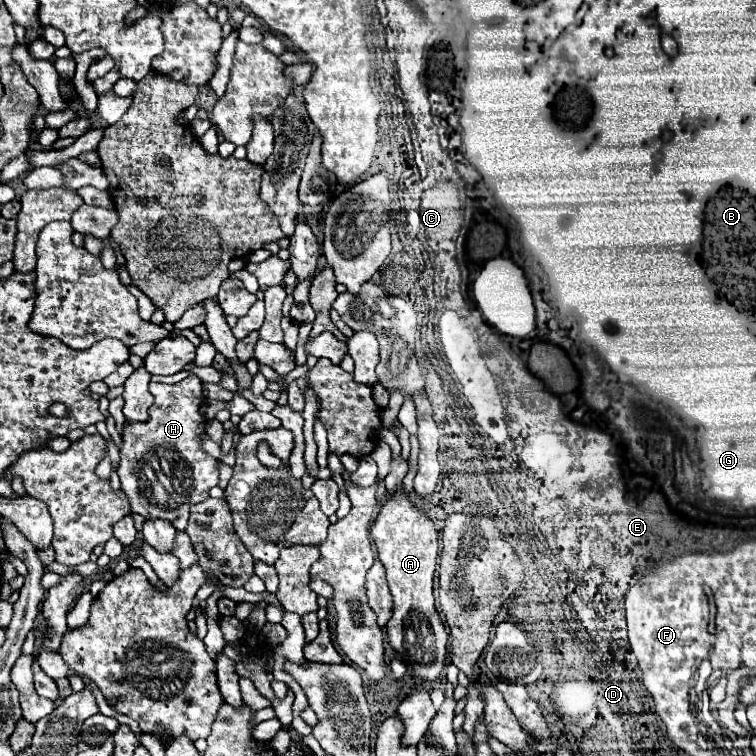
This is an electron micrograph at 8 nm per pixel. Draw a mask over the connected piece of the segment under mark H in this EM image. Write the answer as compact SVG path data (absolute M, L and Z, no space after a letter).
M191 373L175 385L151 383L149 391L155 397L149 419L145 423L125 423L123 427L121 465L117 473L133 513L139 513L147 521L165 519L183 531L189 519L189 507L205 501L209 489L219 483L219 461L201 447L207 423L201 413L201 405L205 403L203 383Z

